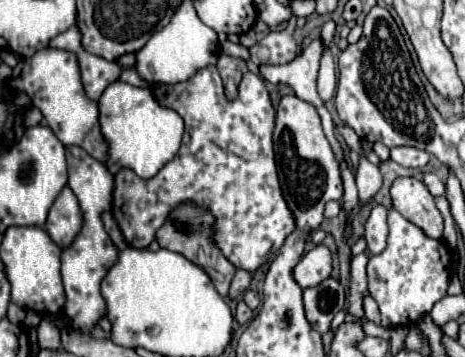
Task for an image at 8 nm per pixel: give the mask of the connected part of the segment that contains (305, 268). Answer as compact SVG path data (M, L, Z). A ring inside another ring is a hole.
M319 244L313 250L309 250L307 254L303 254L303 258L299 260L299 264L293 270L293 276L301 288L309 288L329 278L331 270L333 270L331 250L325 244Z

